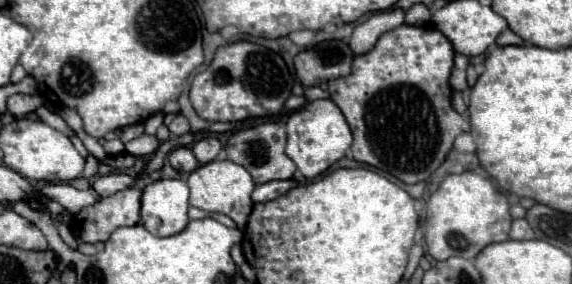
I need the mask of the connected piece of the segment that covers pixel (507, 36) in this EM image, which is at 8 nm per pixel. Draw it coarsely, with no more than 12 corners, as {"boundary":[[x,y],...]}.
{"boundary":[[503,30],[497,38],[499,46],[523,44],[513,30]]}

